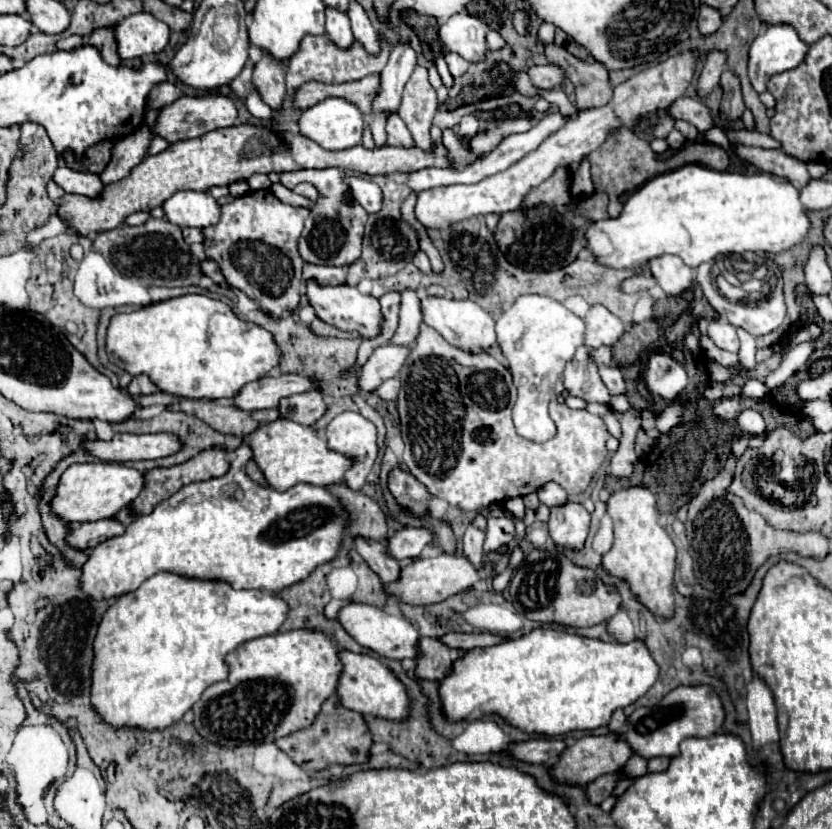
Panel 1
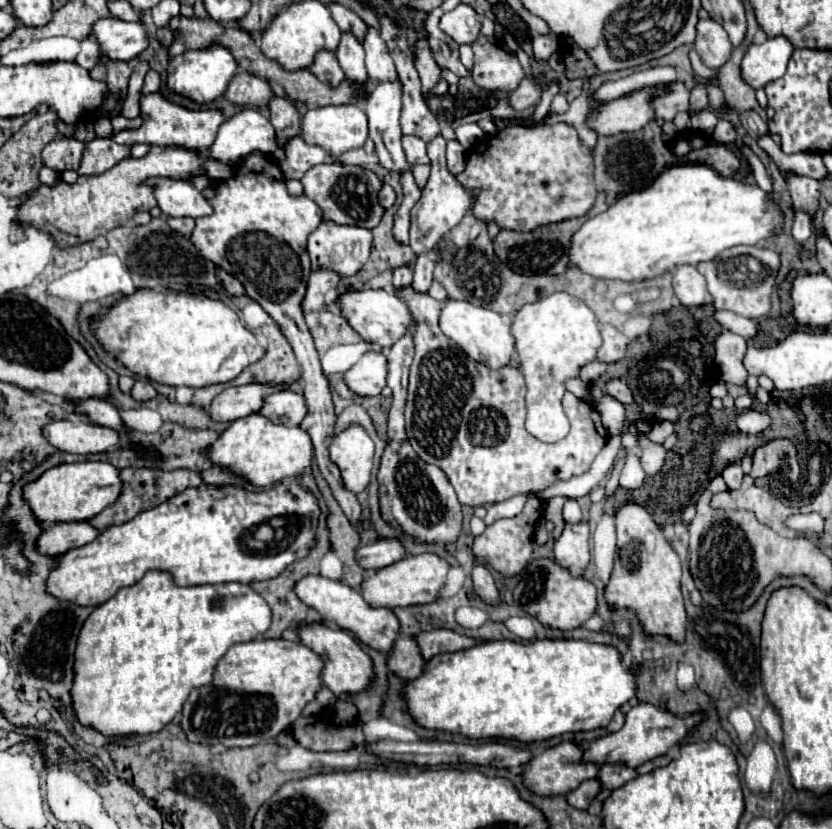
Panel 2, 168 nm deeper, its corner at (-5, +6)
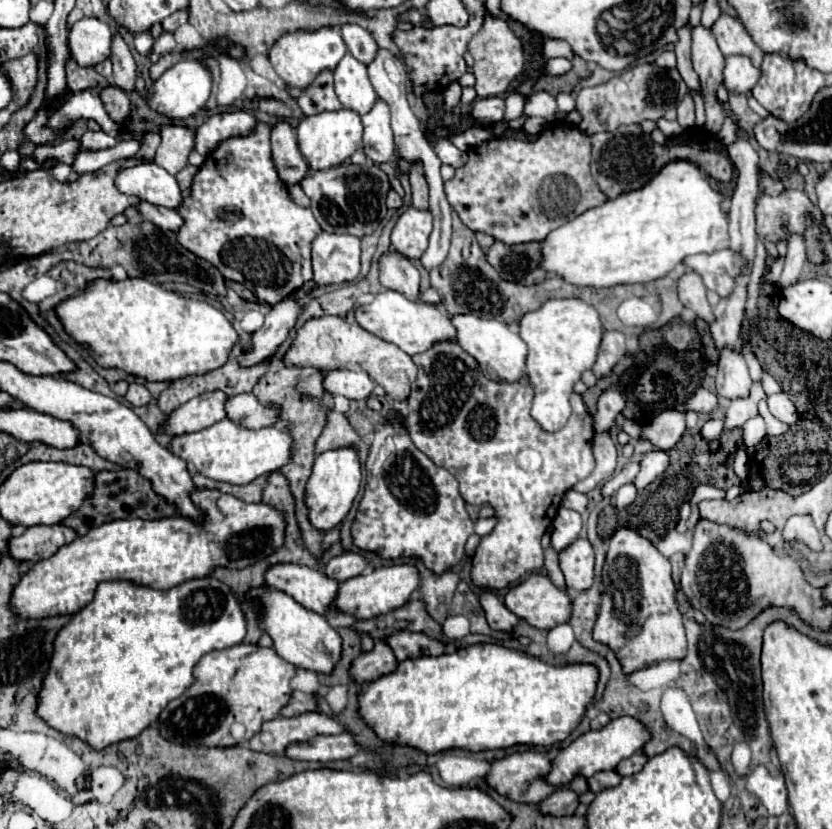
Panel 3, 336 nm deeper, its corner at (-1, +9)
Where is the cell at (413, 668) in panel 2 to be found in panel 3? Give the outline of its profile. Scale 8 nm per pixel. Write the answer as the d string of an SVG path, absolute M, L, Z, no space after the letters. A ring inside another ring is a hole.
M376 640L372 652L364 652L360 658L354 660L352 666L352 680L364 684L374 682L386 674L396 672L398 660L394 656L394 650L388 646L386 640Z

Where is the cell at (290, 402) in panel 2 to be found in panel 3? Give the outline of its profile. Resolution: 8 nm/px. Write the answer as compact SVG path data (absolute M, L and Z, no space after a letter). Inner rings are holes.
M254 394L232 396L226 404L228 418L250 428L274 426L280 420L280 408L276 404L262 404Z

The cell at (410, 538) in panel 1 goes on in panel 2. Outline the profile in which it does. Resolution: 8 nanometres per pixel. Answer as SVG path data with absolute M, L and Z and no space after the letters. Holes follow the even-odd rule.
M380 539L372 545L358 549L358 565L362 565L362 569L366 571L376 571L386 565L392 565L394 561L400 561L404 555L406 551L400 541Z

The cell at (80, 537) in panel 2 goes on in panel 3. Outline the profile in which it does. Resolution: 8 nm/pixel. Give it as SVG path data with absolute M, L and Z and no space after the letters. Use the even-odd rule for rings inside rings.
M64 524L52 526L30 526L18 538L10 540L10 554L20 562L38 562L50 558L58 548L70 544L76 532Z

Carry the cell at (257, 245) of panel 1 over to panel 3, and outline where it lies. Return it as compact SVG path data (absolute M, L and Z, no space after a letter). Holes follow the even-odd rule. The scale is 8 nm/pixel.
M258 122L254 134L220 142L218 150L206 156L206 162L200 166L192 182L192 194L184 198L178 212L184 218L184 226L178 230L178 242L198 258L214 264L224 278L244 284L260 302L274 306L312 278L310 242L322 232L322 228L310 208L292 202L288 188L280 180L272 162L270 126L264 122Z

